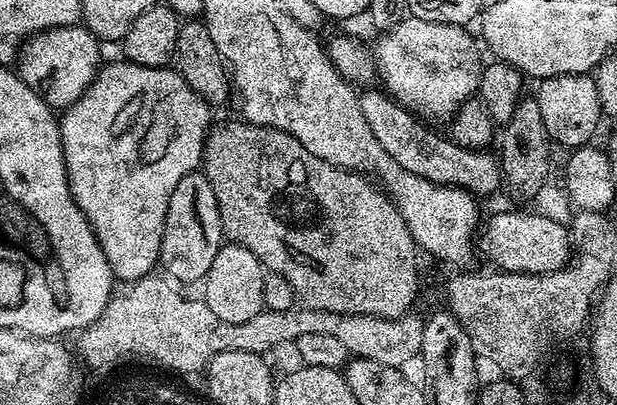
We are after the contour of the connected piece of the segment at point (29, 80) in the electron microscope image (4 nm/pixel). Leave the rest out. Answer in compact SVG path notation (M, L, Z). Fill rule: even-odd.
M70 24L64 28L49 28L24 39L17 57L19 77L48 104L52 110L66 110L95 80L101 67L100 41L88 28Z

